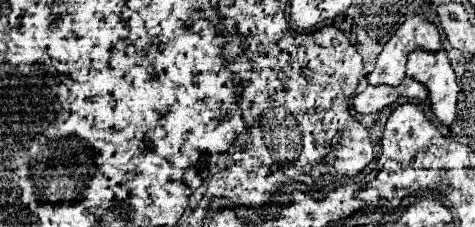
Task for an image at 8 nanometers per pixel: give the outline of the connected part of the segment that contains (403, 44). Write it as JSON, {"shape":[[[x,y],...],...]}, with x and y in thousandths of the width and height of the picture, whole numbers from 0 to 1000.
{"shape":[[[867,70],[863,88],[855,88],[821,167],[821,185],[800,229],[787,308],[775,326],[775,370],[838,379],[855,344],[859,238],[876,211],[901,229],[926,220],[926,150],[918,115],[888,88],[884,70]]]}

